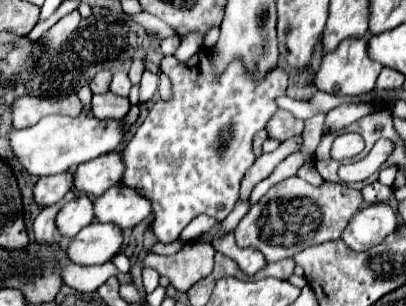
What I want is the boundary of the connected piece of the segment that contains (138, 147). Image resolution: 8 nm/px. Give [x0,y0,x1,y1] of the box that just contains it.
[122,46,288,244]

